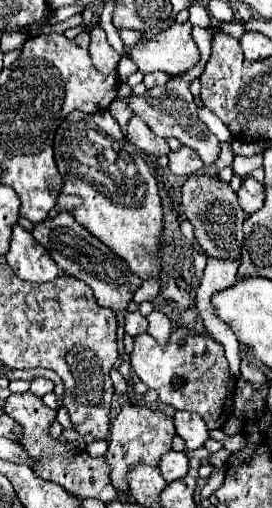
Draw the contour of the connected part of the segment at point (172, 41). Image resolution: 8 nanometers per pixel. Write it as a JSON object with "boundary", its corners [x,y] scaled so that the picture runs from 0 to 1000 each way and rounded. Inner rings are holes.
{"boundary":[[[632,47],[618,59],[603,63],[581,63],[574,71],[544,75],[544,79],[515,79],[507,87],[493,87],[478,98],[471,98],[471,110],[478,118],[507,130],[507,138],[522,146],[551,146],[551,142],[610,142],[625,150],[640,146],[662,146],[662,142],[684,142],[699,138],[706,130],[728,126],[735,118],[735,102],[728,102],[728,91],[713,87],[706,71],[699,71],[699,59],[706,59],[706,47]]]}

